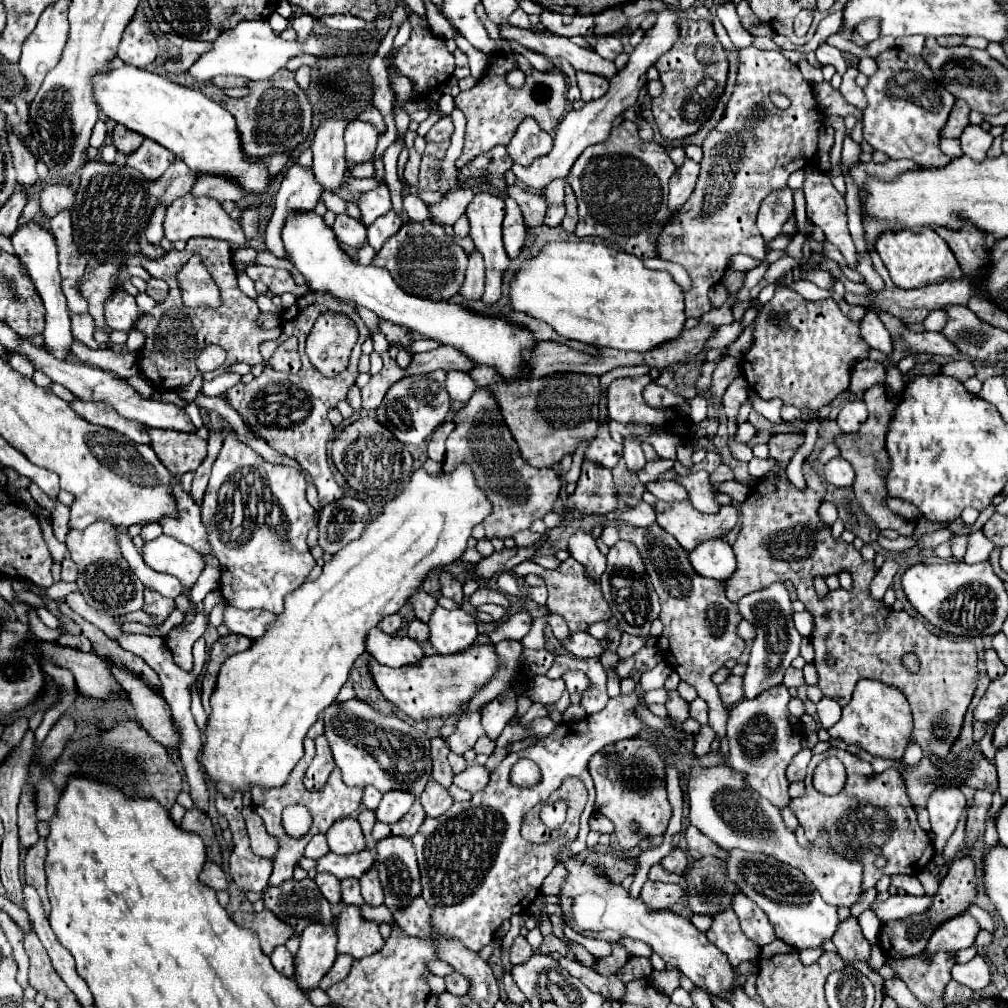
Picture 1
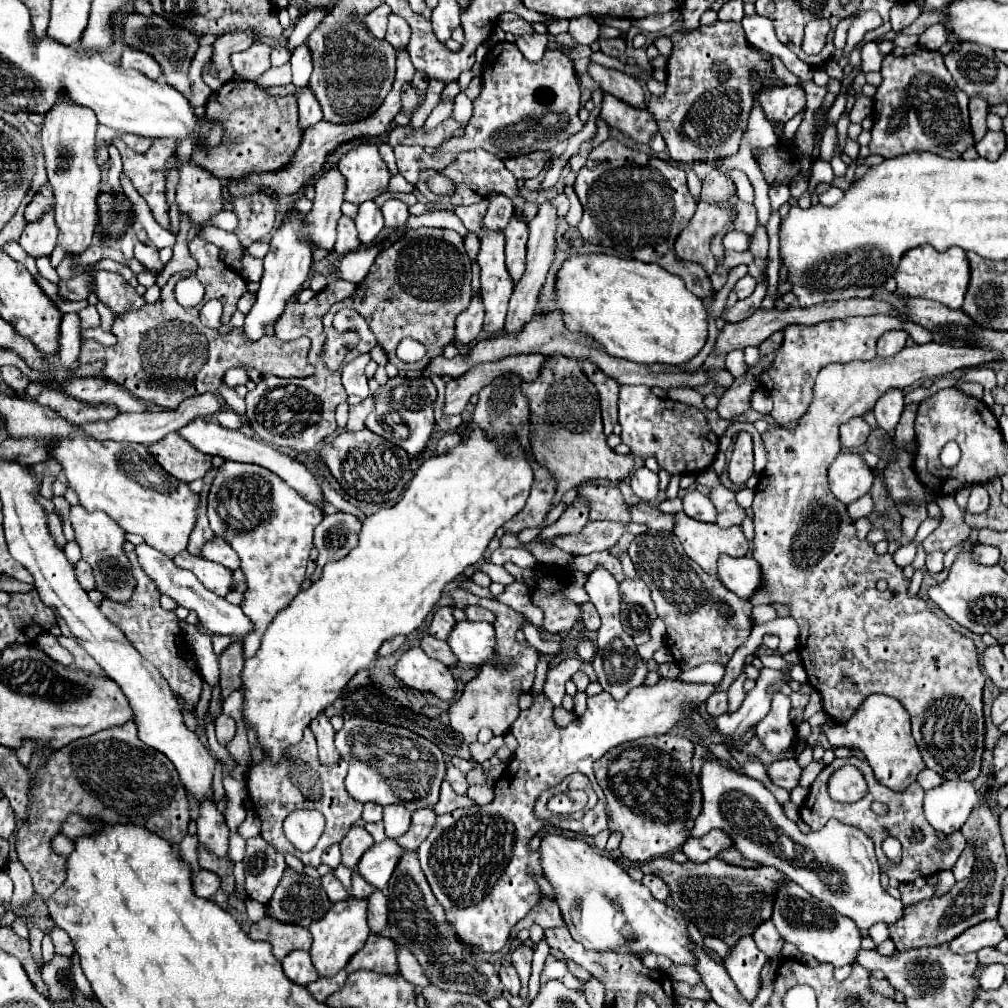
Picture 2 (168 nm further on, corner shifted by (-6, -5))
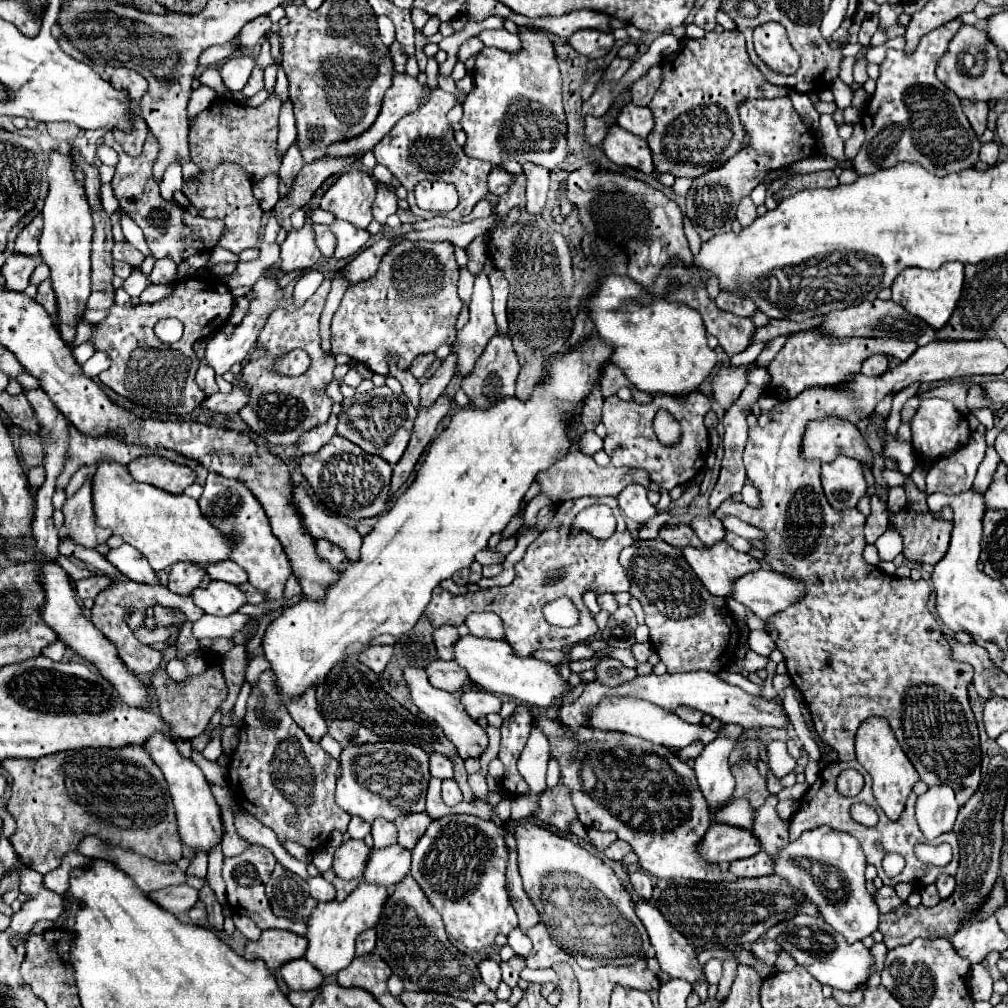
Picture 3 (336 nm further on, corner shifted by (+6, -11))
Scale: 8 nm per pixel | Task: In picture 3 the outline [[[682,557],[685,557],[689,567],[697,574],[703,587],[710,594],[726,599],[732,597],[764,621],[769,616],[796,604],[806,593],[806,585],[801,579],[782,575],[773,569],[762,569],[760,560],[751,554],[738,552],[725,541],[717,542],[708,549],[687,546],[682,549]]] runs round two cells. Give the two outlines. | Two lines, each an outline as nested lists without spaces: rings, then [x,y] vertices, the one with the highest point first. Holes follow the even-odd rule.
[[[725,541],[717,542],[708,549],[687,546],[682,549],[682,557],[710,594],[726,599],[733,595],[734,580],[762,570],[760,560],[751,554],[738,552]]]
[[[762,569],[734,580],[732,598],[765,621],[796,604],[805,593],[806,585],[801,579]]]

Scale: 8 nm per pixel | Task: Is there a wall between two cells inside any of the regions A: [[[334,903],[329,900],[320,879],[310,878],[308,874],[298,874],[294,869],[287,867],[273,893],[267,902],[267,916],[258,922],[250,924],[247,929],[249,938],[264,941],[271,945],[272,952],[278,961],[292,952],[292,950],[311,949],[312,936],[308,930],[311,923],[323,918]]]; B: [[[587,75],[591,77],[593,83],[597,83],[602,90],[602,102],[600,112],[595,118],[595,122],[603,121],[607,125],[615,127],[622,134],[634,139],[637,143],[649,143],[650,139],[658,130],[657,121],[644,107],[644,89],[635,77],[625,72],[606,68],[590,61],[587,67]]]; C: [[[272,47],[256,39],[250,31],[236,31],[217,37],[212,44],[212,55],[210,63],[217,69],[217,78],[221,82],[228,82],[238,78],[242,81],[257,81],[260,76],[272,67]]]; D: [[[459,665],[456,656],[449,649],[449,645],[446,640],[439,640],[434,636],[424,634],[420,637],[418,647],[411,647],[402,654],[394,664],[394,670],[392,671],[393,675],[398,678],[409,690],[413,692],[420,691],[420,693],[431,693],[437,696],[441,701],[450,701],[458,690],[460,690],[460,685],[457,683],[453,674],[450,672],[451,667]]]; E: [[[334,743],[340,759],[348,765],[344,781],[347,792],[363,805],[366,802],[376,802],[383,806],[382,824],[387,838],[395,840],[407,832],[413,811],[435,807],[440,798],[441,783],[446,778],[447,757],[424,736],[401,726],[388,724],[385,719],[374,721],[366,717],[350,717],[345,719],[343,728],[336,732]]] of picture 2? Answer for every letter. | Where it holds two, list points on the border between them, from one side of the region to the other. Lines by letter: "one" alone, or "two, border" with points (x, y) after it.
A: two, border (267, 916), (271, 915), (281, 921), (300, 925), (307, 929)
B: two, border (602, 91), (607, 91), (619, 97), (635, 108), (643, 107)
C: two, border (256, 39), (246, 49), (237, 51), (231, 56), (233, 75), (235, 77)
D: two, border (418, 647), (434, 659), (450, 667)
E: two, border (383, 807), (390, 803), (402, 803), (412, 812)

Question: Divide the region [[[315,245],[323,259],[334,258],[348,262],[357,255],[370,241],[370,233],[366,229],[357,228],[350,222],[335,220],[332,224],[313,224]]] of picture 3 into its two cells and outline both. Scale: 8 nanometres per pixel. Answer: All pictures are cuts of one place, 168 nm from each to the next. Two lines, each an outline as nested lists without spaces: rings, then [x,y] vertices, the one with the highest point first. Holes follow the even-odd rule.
[[[337,219],[329,225],[329,230],[336,238],[335,251],[332,258],[344,262],[348,262],[363,247],[366,247],[372,237],[366,229],[357,228],[350,222]]]
[[[313,224],[313,232],[315,233],[315,245],[317,246],[323,259],[333,257],[335,251],[336,238],[330,232],[328,225]]]

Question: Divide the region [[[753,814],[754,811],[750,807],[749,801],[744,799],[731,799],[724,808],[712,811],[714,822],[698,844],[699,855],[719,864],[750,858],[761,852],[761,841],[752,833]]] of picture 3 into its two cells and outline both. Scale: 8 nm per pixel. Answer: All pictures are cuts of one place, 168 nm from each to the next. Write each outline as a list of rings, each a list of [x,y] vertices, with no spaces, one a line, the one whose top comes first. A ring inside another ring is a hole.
[[[731,799],[724,808],[712,811],[714,822],[729,824],[752,831],[754,811],[749,801],[744,799]]]
[[[713,822],[697,850],[703,858],[719,864],[755,856],[762,846],[757,836],[746,828]]]

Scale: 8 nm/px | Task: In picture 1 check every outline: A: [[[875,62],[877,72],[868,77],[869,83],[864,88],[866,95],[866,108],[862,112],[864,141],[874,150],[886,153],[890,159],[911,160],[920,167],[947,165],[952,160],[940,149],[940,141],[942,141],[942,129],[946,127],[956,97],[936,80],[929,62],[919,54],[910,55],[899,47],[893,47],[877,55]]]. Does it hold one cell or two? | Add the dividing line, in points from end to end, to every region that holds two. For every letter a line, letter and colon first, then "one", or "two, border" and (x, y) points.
A: one

